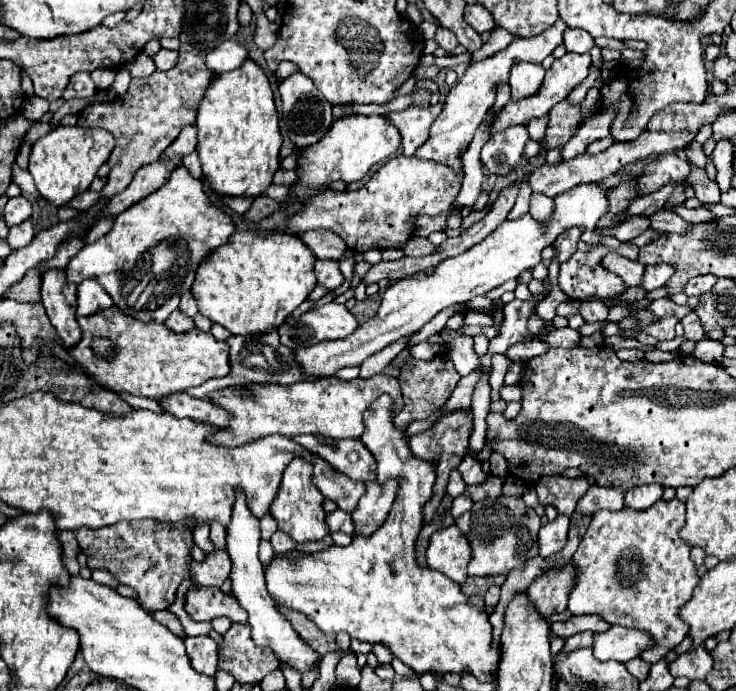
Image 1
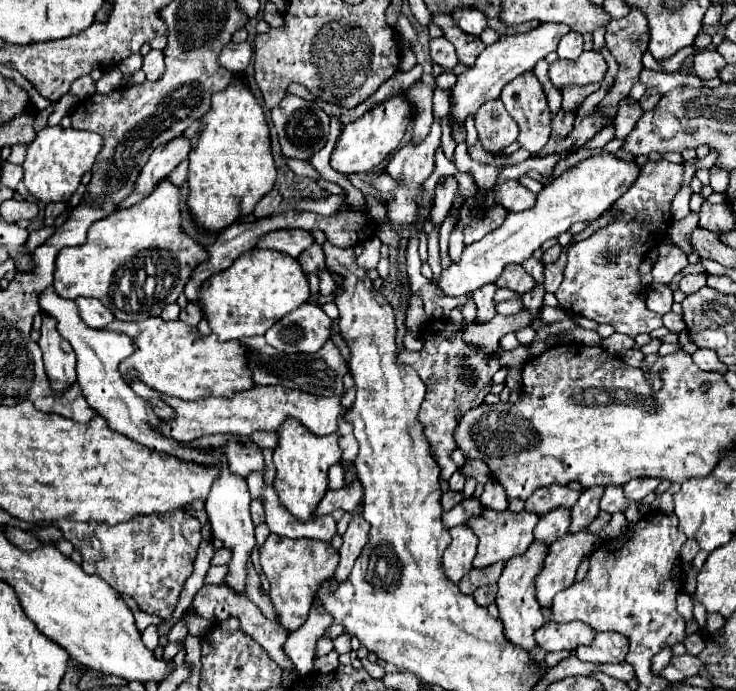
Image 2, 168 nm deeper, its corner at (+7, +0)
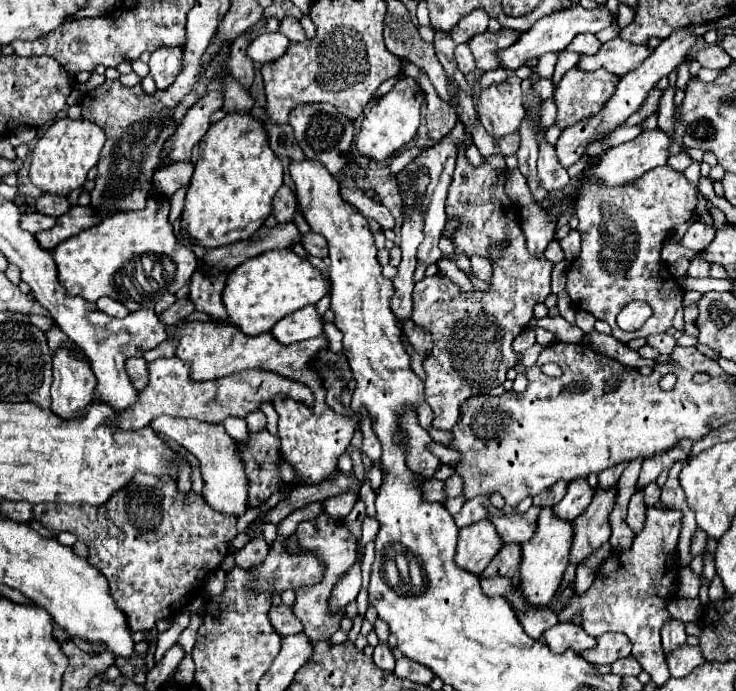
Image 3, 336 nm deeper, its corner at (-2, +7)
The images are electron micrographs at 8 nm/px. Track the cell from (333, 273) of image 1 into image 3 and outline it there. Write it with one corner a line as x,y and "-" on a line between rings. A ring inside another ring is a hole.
309,231
309,233
303,235
301,243
303,243
303,247
305,247
305,251
307,251
309,255
321,257
321,259
327,257
327,243
325,243
325,237
323,237
323,235
317,235
317,233

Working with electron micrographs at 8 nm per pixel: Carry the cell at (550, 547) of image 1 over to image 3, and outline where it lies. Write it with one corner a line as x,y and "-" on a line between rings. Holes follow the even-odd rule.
577,479
577,483
569,483
565,497
553,507
555,515
559,519
573,521
577,515
581,515
587,509
587,505
593,499
593,493
595,491
589,487
587,479

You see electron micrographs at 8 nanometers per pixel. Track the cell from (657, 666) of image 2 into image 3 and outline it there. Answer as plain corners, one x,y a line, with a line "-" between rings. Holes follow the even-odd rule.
671,619
661,629
661,637
663,637
663,649
665,649
665,653
673,651
675,647
679,647
679,645
685,643
685,637
687,637
685,635
685,623
677,621
677,619

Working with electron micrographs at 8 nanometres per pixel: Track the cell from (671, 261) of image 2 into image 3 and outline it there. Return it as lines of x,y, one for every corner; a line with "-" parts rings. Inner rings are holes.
697,221
689,227
689,231
685,233
681,245
689,247
689,249
695,249
695,251
703,251
713,239
715,239
715,227
703,225
703,223

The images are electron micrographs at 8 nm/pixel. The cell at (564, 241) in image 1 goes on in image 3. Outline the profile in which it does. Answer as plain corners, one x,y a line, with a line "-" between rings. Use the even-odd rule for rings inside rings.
551,241
549,245
547,245
547,249
545,249
545,259
547,261
551,261
551,263
559,263
559,261
563,261
565,259
565,255
563,255
563,249
561,249
561,245
559,245
559,241

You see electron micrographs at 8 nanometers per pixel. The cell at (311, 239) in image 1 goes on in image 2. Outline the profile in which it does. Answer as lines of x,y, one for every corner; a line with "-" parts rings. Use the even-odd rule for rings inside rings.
276,230
276,232
266,234
260,240
258,248
272,248
272,250
290,254
292,258
298,258
314,242
316,242
314,236
304,230

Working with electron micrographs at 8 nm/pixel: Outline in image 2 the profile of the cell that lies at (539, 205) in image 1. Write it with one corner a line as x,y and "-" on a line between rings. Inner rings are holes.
508,180
496,186
494,192
496,192
496,202
504,206
508,212
520,212
536,204
536,194
524,188
518,180

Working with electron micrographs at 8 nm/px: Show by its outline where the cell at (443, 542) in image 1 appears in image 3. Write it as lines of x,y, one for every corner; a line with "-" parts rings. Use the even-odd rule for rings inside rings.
489,519
473,523
459,529
455,563
457,567
479,575
481,571
485,571
485,567
491,563
501,547
501,537
497,535
497,529
491,525

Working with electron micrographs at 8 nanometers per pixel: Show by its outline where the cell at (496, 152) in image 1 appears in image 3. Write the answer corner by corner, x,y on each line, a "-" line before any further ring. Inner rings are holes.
511,75
501,83
489,85
479,93
475,109
487,133
497,137
515,133
525,117
525,109
521,107
521,79

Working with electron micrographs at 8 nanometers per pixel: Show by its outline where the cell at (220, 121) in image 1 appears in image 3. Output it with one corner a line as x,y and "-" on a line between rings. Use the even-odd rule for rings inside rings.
249,113
227,115
211,125
201,143
201,157
181,213
183,239
193,239
205,249
249,239
271,215
271,201
281,185
283,165
269,147
263,123

